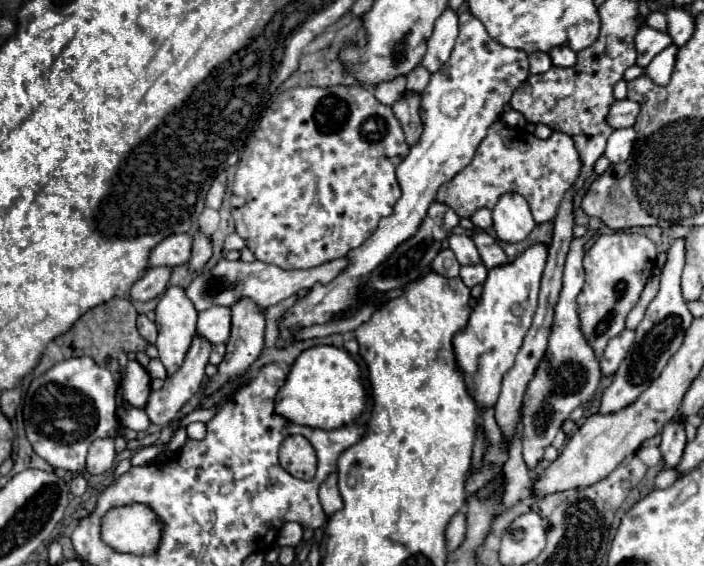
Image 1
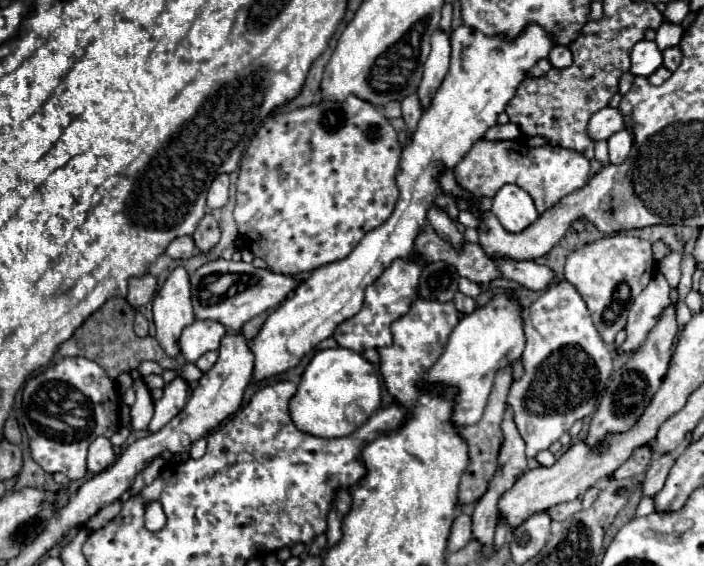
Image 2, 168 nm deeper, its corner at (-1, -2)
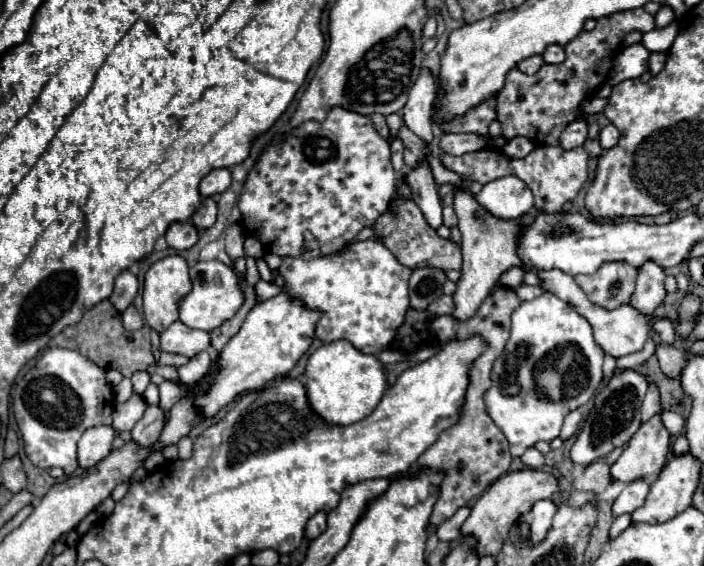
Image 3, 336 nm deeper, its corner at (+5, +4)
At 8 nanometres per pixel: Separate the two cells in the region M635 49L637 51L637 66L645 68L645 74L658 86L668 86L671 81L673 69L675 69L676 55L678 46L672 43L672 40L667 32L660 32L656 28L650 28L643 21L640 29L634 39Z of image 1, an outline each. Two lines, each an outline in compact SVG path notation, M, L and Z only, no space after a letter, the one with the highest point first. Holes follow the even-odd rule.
M644 21L641 22L634 42L637 51L636 64L641 68L647 68L659 52L672 44L672 40L666 31L660 32L656 28L650 28Z
M670 44L665 50L659 52L645 68L645 74L658 86L668 86L675 69L678 46Z

